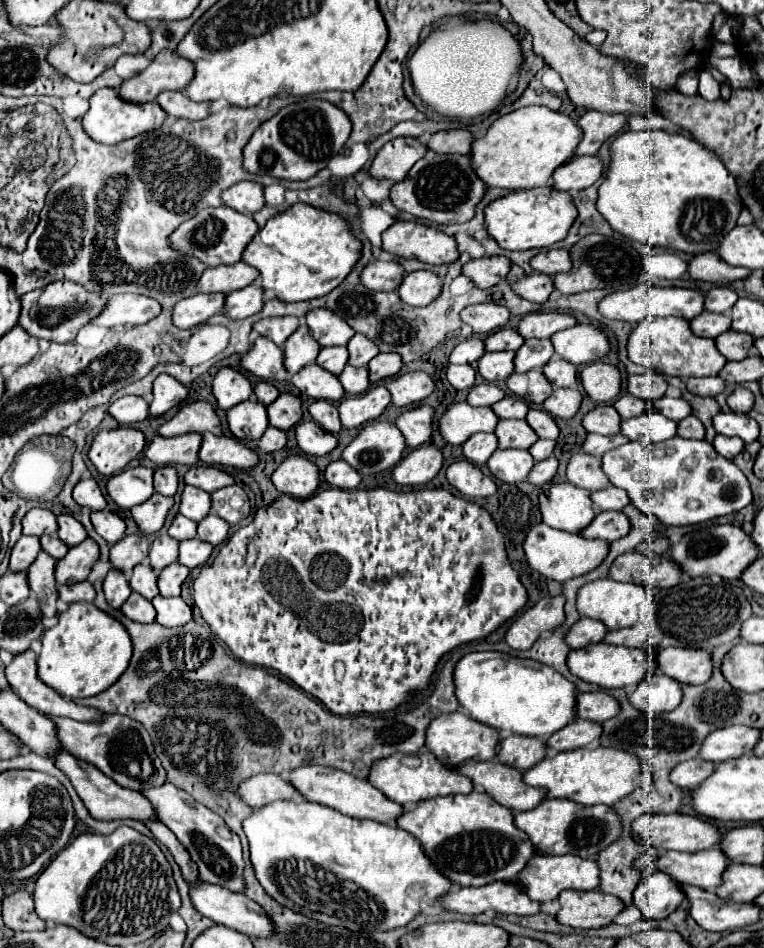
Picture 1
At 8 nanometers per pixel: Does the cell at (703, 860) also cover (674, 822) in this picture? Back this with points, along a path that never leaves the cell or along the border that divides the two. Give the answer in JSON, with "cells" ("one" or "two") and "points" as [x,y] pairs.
{"cells":"two","points":[[662,853],[671,850],[688,853],[697,853],[698,851],[705,851],[714,847],[719,847]]}

